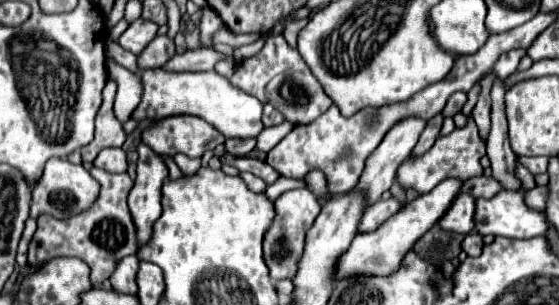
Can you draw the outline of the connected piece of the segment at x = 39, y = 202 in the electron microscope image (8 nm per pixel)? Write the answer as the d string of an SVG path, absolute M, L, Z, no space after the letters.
M50 158L40 180L32 186L30 216L38 218L40 214L50 214L54 218L72 218L92 206L92 202L98 198L98 190L100 184L90 176L84 166L76 166L66 158Z

